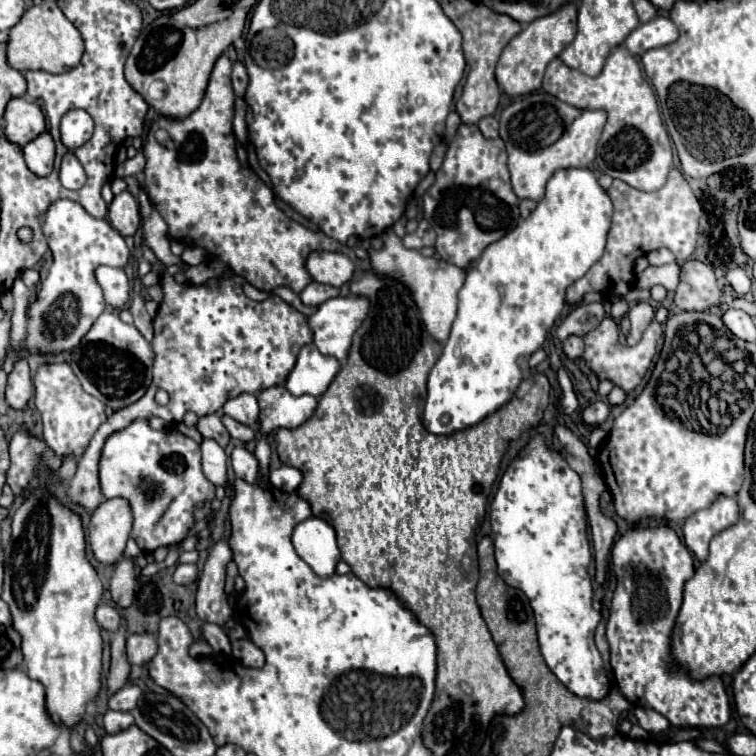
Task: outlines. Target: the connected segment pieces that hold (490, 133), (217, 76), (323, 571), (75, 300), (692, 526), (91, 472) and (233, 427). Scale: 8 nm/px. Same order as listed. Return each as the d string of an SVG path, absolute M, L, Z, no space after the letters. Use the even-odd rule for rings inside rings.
M485 117L477 123L477 127L481 129L481 133L487 137L487 139L497 139L499 137L499 123L495 117Z
M221 55L211 71L209 87L203 97L203 103L185 119L173 121L167 117L159 117L143 145L145 155L145 185L149 187L149 195L157 205L157 211L165 219L169 227L169 235L173 239L189 239L193 245L199 245L213 253L219 261L229 265L237 275L245 277L253 287L271 293L275 287L289 287L299 293L303 287L311 283L311 275L305 267L309 253L313 251L339 251L341 243L327 237L323 231L311 231L301 223L295 223L283 215L275 205L273 191L249 169L243 167L237 159L237 141L233 135L233 101L235 93L231 87L231 67L227 55ZM163 129L171 137L171 147L163 147L155 141L155 133Z
M323 517L301 521L293 531L293 547L319 577L333 575L341 559L335 531Z
M69 199L55 201L43 217L43 233L49 249L53 251L53 265L49 267L47 279L37 291L37 299L27 309L25 337L19 349L7 351L3 361L5 373L11 373L15 363L31 353L49 355L73 351L77 343L91 329L95 319L105 311L103 291L95 281L95 269L99 265L125 267L129 261L129 249L119 231L115 231L105 219L89 215L79 203Z
M719 497L711 507L697 511L685 521L683 543L699 561L705 561L711 537L737 523L737 519L739 519L737 501L733 497Z
M165 271L161 275L161 289L163 301L153 319L155 337L151 341L155 351L153 383L139 401L115 411L97 429L87 451L79 457L77 473L69 485L69 497L89 511L105 499L99 487L99 457L111 433L125 429L135 419L161 417L167 423L181 423L187 411L203 417L219 411L229 397L283 385L295 367L299 349L313 341L313 331L309 331L309 321L303 313L277 295L269 295L265 301L253 301L229 277L221 277L217 287L209 287L207 283L177 283ZM157 389L169 393L167 405L155 401Z
M223 415L223 425L227 427L227 431L229 431L229 435L231 435L233 439L239 439L239 441L243 441L243 443L255 439L255 433L253 433L251 427L241 425L241 423L237 423L235 419L231 419L231 417L227 417L227 415Z

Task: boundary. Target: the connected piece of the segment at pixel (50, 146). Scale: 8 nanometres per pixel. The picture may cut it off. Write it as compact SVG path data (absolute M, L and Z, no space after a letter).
M45 131L37 139L29 141L23 147L23 157L25 157L27 167L37 177L47 177L53 171L53 159L55 159L55 143L51 135Z

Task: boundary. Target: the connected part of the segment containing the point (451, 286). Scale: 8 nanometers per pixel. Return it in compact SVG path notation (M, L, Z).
M387 229L383 233L383 243L385 243L383 249L369 251L371 271L381 277L401 279L401 283L405 283L405 287L409 287L409 295L413 295L413 301L419 309L421 321L423 321L425 329L429 331L429 335L435 341L445 343L445 339L449 337L451 325L455 321L455 315L457 315L457 293L463 287L467 269L461 269L443 259L437 261L435 257L425 257L415 249L403 247L401 239L393 233L393 229Z

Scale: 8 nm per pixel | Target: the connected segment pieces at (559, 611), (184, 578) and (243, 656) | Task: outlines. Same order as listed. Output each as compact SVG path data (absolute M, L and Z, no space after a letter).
M541 435L533 437L525 453L503 473L491 503L491 529L501 579L521 589L531 601L547 667L573 695L603 699L609 679L593 641L601 613L591 607L593 589L587 573L591 551L581 479L557 451L545 445Z
M177 565L175 573L173 573L173 581L177 585L189 585L189 583L195 583L197 581L197 565Z
M237 639L231 643L233 647L233 657L239 659L247 667L263 667L265 665L265 655L263 651L249 639Z

